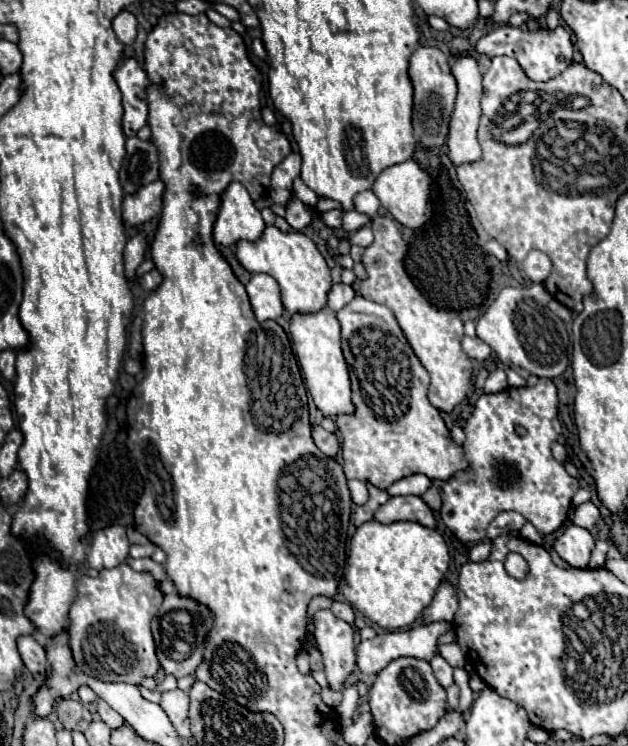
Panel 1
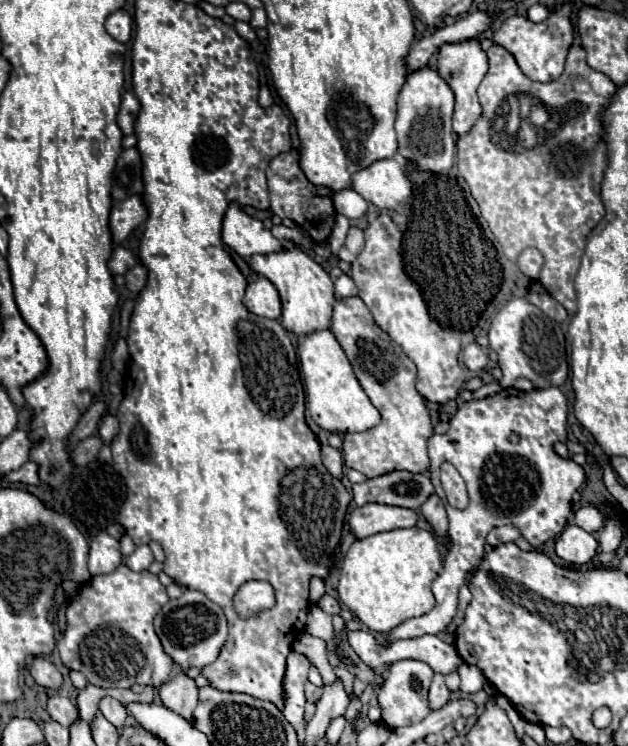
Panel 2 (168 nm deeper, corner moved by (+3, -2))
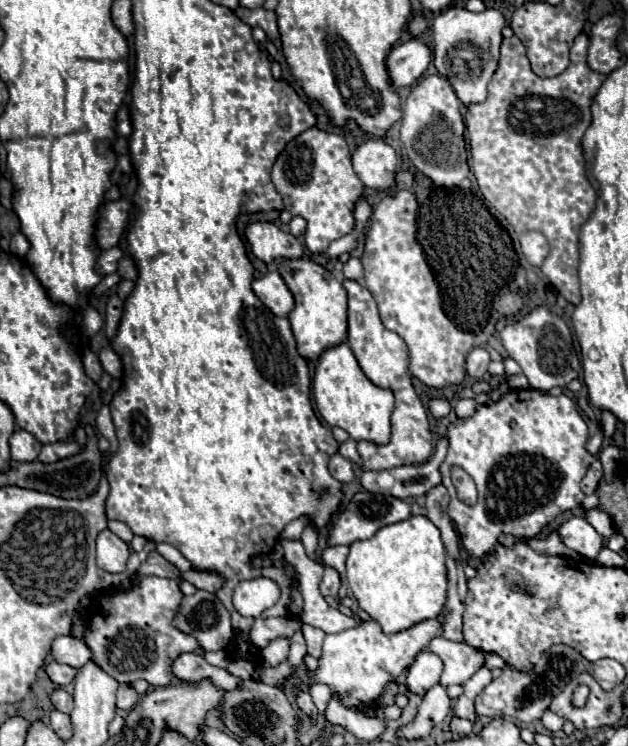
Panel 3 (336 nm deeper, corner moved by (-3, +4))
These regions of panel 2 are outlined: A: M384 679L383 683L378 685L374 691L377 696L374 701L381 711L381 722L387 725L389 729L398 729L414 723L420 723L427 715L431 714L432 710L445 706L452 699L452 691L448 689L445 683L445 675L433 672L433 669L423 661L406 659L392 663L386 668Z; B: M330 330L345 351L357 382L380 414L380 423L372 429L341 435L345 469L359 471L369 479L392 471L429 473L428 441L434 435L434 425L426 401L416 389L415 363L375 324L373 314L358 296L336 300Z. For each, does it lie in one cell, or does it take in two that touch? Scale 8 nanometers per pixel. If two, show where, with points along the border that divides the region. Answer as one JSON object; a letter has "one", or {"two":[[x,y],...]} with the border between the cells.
{"A":{"two":[[434,672],[427,693],[428,705],[432,709]]},"B":"one"}

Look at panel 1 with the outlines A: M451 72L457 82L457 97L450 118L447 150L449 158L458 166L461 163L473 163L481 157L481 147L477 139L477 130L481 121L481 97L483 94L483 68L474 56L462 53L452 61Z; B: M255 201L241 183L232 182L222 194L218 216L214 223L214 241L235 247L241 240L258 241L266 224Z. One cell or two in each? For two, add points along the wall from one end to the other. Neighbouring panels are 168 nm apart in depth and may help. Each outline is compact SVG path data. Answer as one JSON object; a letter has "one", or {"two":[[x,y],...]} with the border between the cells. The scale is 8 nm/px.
{"A":"one","B":"one"}

